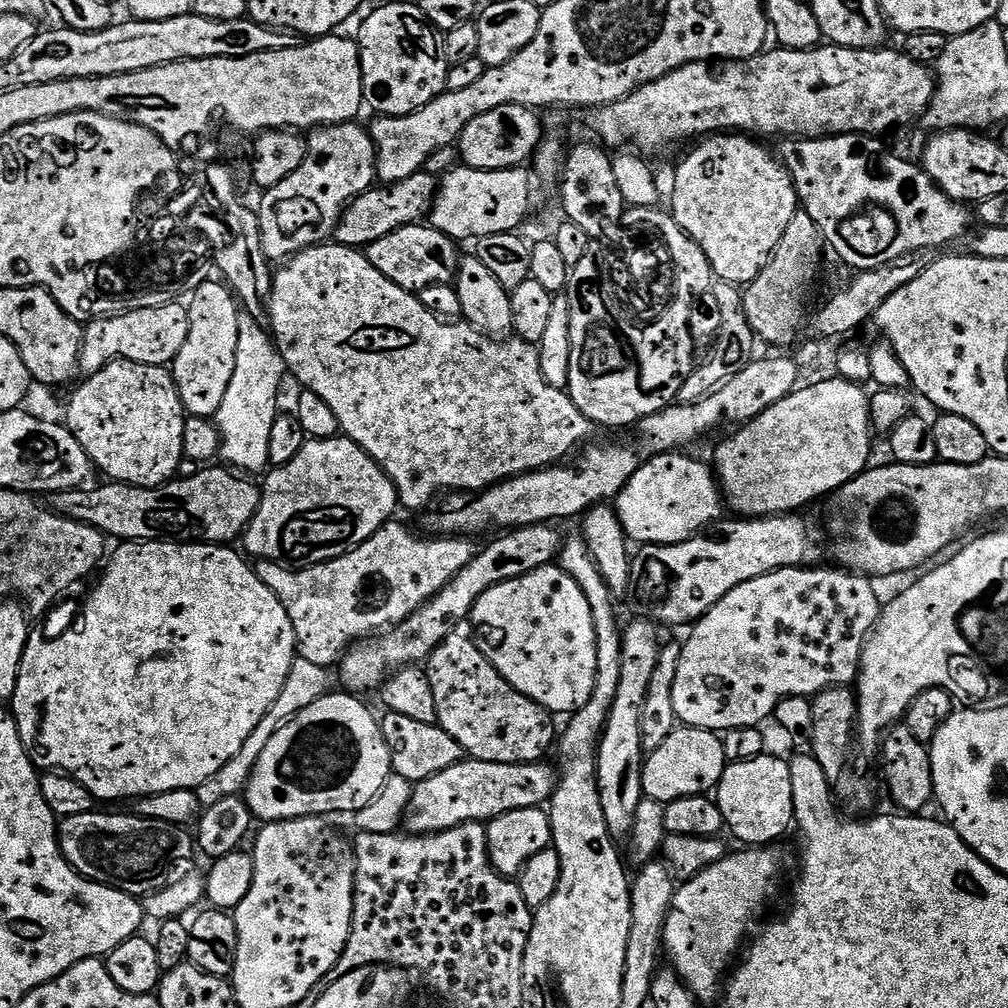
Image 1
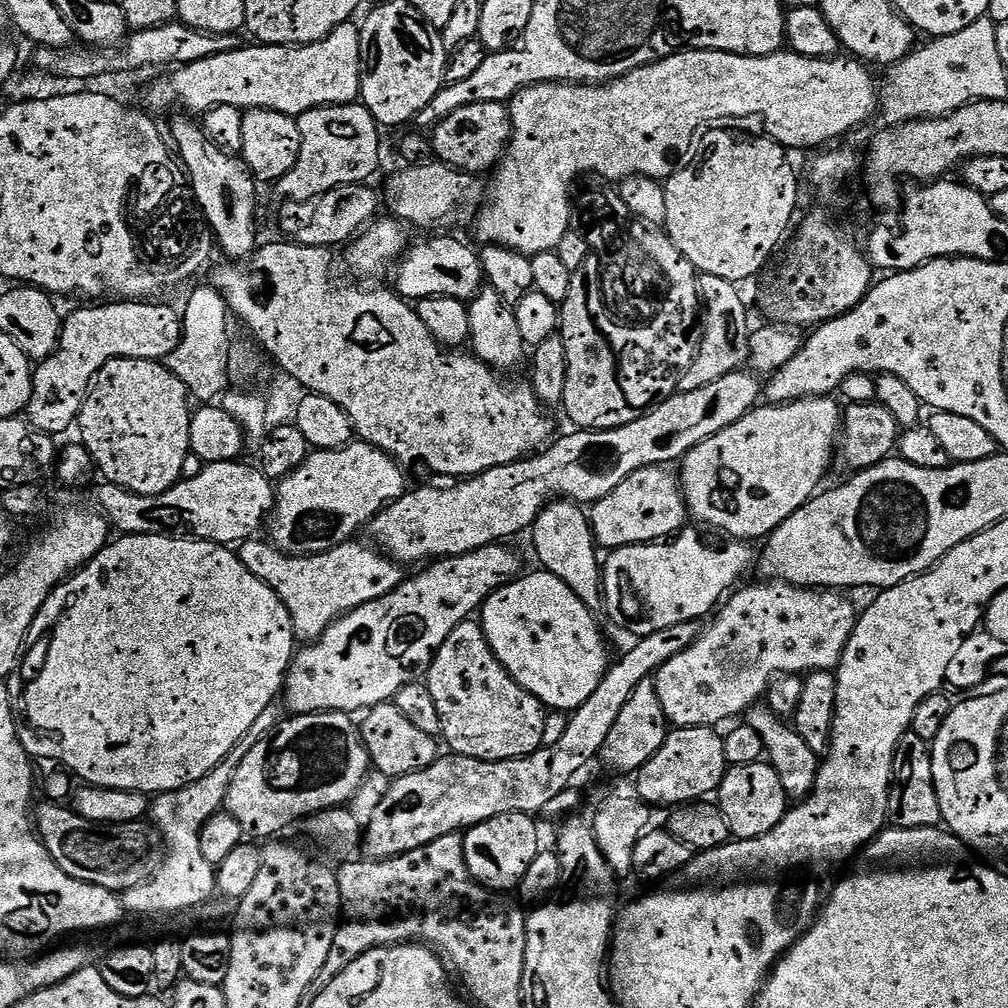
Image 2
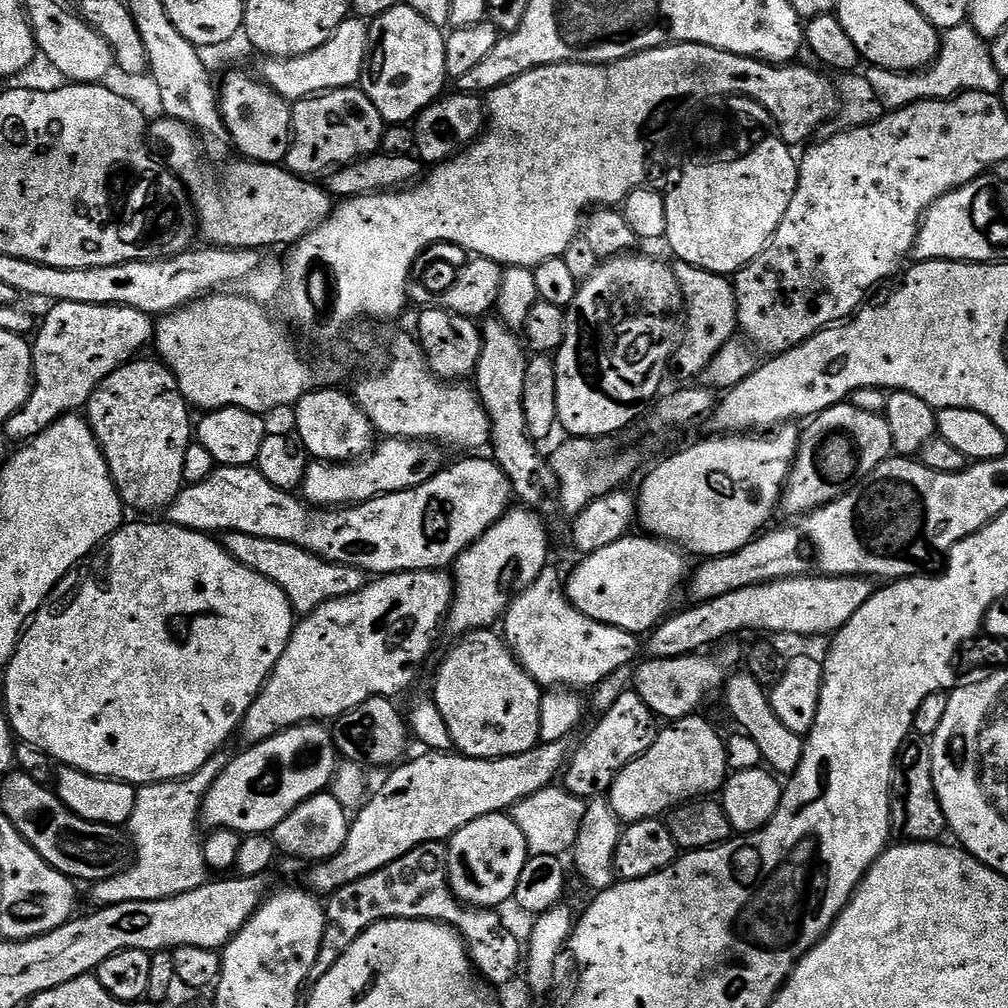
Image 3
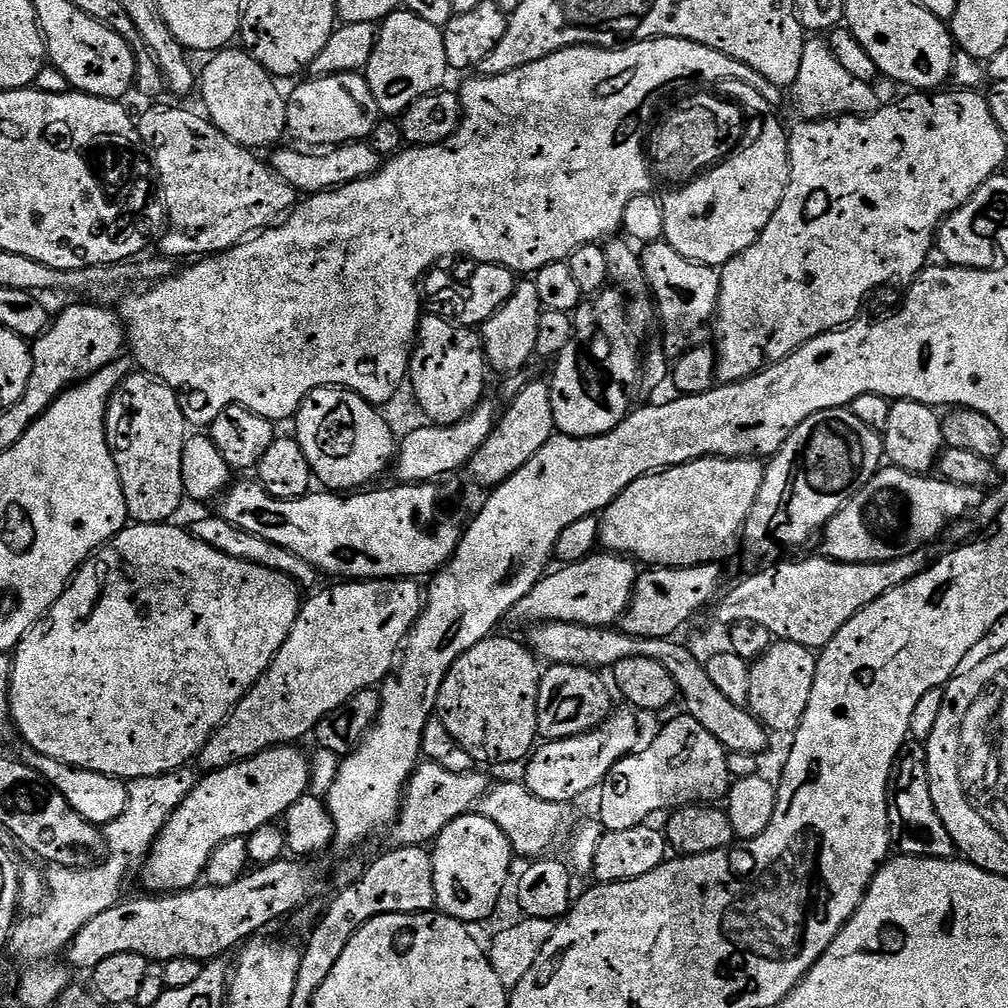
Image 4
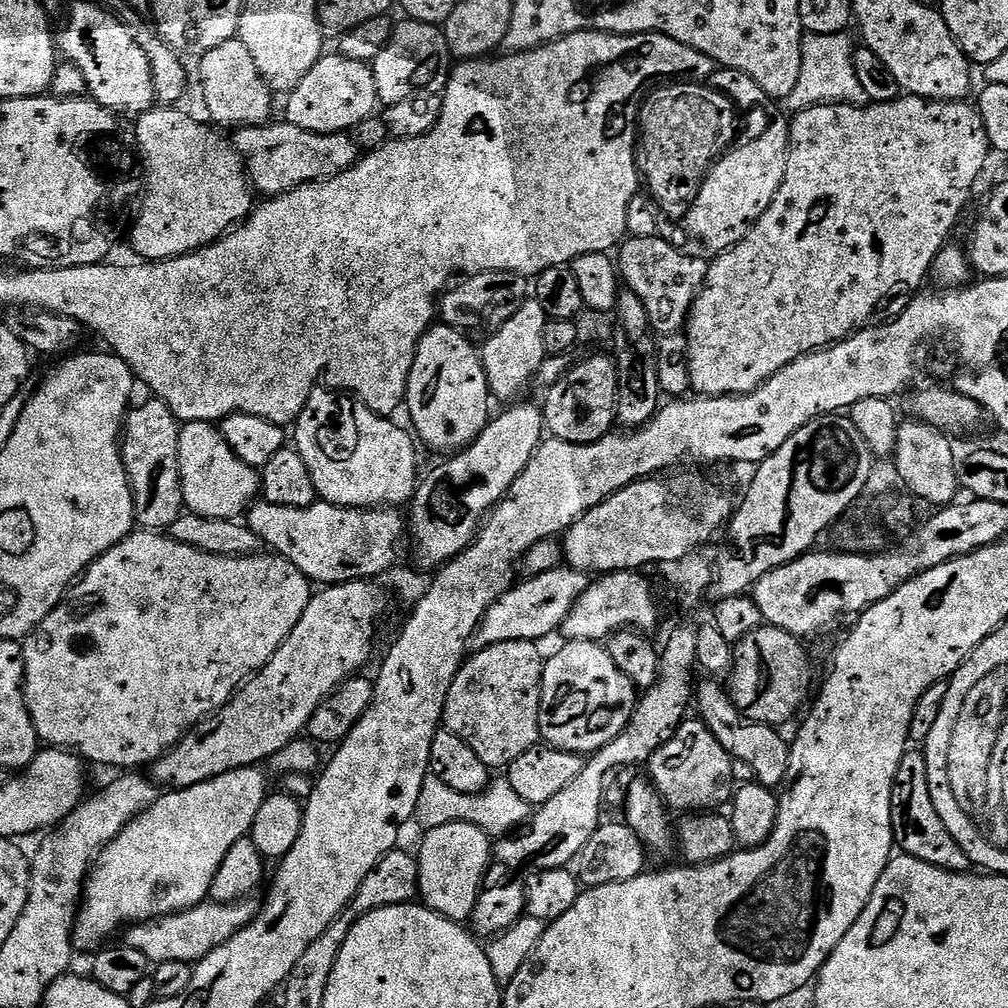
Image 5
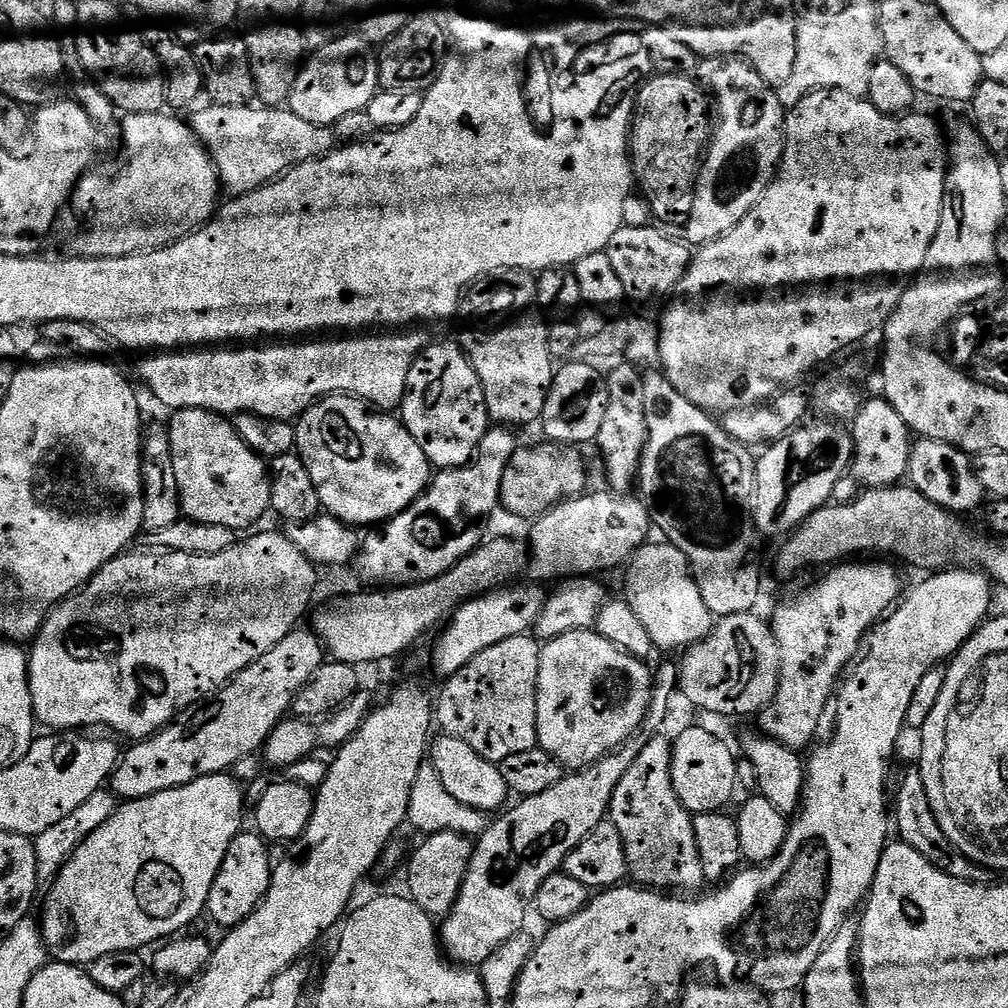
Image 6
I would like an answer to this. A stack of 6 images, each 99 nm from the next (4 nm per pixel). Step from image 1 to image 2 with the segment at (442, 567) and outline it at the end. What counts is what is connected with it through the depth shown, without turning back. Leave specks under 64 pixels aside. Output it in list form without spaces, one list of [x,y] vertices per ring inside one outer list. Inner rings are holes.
[[[356,538],[349,540],[347,544],[340,544],[337,548],[332,548],[320,556],[287,556],[275,544],[267,539],[264,539],[265,541],[260,539],[245,540],[239,545],[240,561],[242,566],[246,566],[246,570],[250,570],[250,574],[254,574],[254,578],[266,582],[266,586],[270,586],[270,590],[274,590],[274,594],[278,594],[278,598],[290,614],[297,641],[300,642],[315,642],[337,618],[353,612],[355,608],[366,602],[374,602],[386,594],[390,594],[406,578],[405,569],[397,561],[390,556],[385,556],[371,543],[359,544],[359,539]]]

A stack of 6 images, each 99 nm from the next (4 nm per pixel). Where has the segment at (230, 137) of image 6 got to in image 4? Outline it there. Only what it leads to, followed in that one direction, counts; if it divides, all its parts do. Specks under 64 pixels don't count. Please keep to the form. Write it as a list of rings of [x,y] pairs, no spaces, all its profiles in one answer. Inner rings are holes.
[[[354,140],[350,144],[338,144],[327,150],[301,150],[280,146],[271,153],[270,166],[291,188],[300,194],[330,192],[350,182],[358,182],[367,176],[373,176],[380,169],[382,156],[374,151],[371,143]],[[277,151],[277,152],[276,152]],[[304,151],[304,152],[299,152]],[[276,152],[276,153],[275,153]],[[316,152],[316,153],[312,153]]]

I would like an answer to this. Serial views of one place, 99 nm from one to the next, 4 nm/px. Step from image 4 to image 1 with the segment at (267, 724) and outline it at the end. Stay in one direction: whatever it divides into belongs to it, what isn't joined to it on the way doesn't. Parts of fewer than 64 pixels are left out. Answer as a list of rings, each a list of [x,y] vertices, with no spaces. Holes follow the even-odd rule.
[[[551,523],[535,524],[533,528],[513,528],[497,535],[500,537],[497,540],[490,541],[485,548],[481,547],[477,551],[476,557],[437,596],[427,600],[414,614],[410,614],[410,618],[406,618],[398,625],[389,627],[383,634],[377,635],[375,637],[375,640],[377,639],[376,644],[368,644],[372,642],[353,644],[342,657],[345,684],[343,684],[343,687],[349,693],[364,694],[367,688],[379,689],[396,669],[416,666],[427,661],[433,650],[446,638],[446,634],[450,634],[450,630],[454,630],[454,626],[465,623],[471,617],[476,600],[482,598],[482,594],[486,594],[486,590],[490,590],[507,580],[522,578],[522,574],[530,574],[534,570],[545,568],[547,564],[553,563],[559,557],[562,532],[559,532],[556,528],[559,527],[553,526]]]

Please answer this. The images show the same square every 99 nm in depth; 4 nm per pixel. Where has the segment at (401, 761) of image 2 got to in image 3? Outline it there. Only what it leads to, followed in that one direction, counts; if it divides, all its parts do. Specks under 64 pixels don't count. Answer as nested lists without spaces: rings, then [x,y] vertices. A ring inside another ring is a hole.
[[[375,696],[354,706],[354,710],[337,716],[330,728],[337,753],[344,760],[352,760],[355,764],[365,765],[369,769],[388,770],[399,765],[409,755],[410,728],[406,723],[405,713],[396,709],[396,703],[395,699],[387,696]]]

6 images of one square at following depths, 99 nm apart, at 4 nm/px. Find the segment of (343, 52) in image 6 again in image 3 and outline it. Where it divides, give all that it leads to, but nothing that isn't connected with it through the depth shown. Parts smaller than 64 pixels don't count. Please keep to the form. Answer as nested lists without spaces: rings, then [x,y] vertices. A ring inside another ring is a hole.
[[[359,87],[322,92],[292,104],[292,148],[286,167],[305,178],[316,178],[319,172],[342,168],[371,156],[381,147],[386,125],[378,106]]]

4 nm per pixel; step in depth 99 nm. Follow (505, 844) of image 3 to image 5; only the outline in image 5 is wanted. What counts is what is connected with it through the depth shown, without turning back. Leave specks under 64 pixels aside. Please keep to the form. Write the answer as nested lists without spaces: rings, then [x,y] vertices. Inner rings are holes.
[[[450,822],[423,833],[424,841],[416,856],[419,899],[425,908],[437,912],[447,920],[471,921],[472,911],[482,895],[486,877],[490,872],[494,844],[490,837],[478,826],[466,822]]]

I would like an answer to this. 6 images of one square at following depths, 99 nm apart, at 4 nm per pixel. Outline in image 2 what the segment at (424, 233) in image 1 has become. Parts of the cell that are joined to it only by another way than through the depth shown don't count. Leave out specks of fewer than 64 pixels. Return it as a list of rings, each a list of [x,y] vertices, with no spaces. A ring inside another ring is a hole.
[[[436,236],[425,244],[413,243],[398,261],[395,291],[409,302],[419,302],[428,296],[441,296],[469,301],[476,297],[486,277],[480,265],[480,253],[474,247],[448,236]]]

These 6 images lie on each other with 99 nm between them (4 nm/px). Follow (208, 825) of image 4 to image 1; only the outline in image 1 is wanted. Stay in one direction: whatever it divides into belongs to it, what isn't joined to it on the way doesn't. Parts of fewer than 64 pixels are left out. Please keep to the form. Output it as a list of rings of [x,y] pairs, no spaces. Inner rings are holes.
[[[333,690],[273,731],[242,793],[257,821],[297,820],[307,816],[328,818],[331,812],[358,814],[382,790],[388,777],[393,775],[392,755],[385,744],[381,721],[377,717],[375,720],[360,700],[363,699],[359,695]]]

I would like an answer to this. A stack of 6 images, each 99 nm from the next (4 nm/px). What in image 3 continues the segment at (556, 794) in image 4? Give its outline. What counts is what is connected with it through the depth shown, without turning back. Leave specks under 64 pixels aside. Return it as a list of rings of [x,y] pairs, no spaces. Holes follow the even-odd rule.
[[[625,690],[618,702],[614,702],[614,706],[610,706],[601,716],[604,717],[597,722],[596,729],[580,745],[575,745],[562,773],[563,787],[570,795],[603,797],[612,788],[614,778],[618,778],[621,770],[630,766],[634,758],[646,754],[646,750],[650,750],[650,746],[656,741],[658,718],[635,690]]]

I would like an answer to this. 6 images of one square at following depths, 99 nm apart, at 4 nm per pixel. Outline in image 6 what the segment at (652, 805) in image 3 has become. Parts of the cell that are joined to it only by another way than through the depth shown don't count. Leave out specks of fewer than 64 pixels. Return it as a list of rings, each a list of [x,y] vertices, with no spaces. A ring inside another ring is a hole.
[[[688,728],[680,737],[675,737],[672,745],[672,785],[682,802],[682,806],[690,813],[718,812],[727,809],[732,795],[738,791],[736,779],[737,757],[732,757],[732,752],[712,732],[704,728]]]

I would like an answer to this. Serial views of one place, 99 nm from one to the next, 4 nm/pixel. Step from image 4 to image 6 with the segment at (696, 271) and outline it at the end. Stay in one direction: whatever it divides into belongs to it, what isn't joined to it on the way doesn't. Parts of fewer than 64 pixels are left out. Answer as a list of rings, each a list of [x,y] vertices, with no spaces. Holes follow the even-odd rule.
[[[659,227],[620,228],[614,238],[610,238],[607,254],[614,265],[622,286],[626,286],[628,300],[644,304],[647,300],[660,300],[663,296],[671,297],[679,289],[680,281],[688,272],[688,265],[692,263],[693,249],[687,243],[679,244],[671,240]]]

